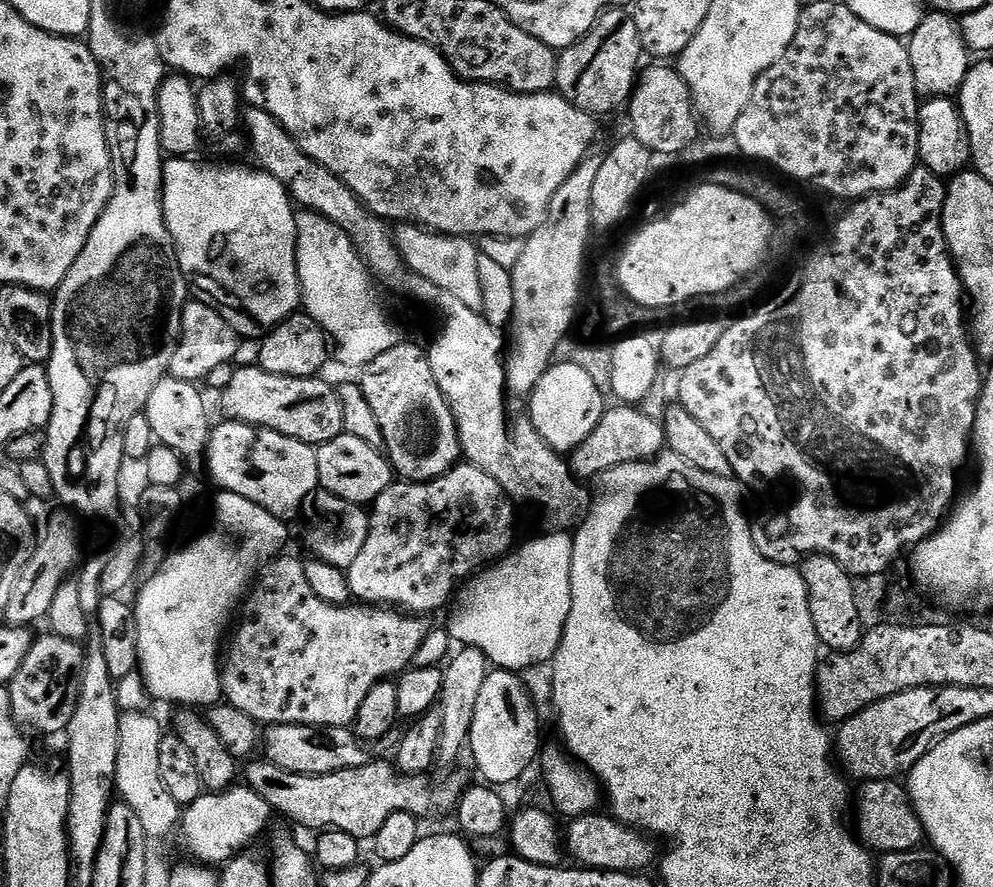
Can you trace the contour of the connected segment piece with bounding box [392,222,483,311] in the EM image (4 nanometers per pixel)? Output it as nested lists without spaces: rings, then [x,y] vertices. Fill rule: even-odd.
[[[407,222],[397,223],[392,230],[393,240],[407,262],[409,268],[420,277],[434,282],[444,290],[461,298],[466,306],[476,311],[483,309],[480,276],[478,276],[478,258],[480,255],[477,245],[467,237],[446,237],[433,233],[419,225]]]

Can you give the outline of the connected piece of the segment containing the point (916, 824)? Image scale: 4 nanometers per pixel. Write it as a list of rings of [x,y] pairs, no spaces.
[[[899,779],[866,780],[861,788],[864,789],[860,792],[860,801],[854,804],[854,832],[865,848],[876,854],[909,852],[925,843],[922,822],[908,796],[907,787]]]

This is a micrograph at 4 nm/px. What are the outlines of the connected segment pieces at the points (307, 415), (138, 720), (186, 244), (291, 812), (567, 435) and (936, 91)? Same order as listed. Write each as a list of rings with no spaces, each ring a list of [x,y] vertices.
[[[253,366],[253,368],[237,367],[230,384],[219,393],[218,398],[220,398],[220,404],[224,407],[225,417],[228,420],[236,420],[240,424],[253,424],[255,428],[269,428],[286,438],[294,438],[298,442],[319,446],[345,435],[340,393],[335,387],[331,388],[326,381],[320,379],[324,378],[319,375],[283,376],[282,374],[270,374],[265,368],[259,366]]]
[[[125,712],[118,722],[118,766],[116,767],[115,791],[123,803],[138,814],[138,822],[142,822],[142,830],[148,835],[149,841],[164,840],[168,835],[177,831],[182,815],[182,805],[174,802],[170,794],[166,791],[166,786],[162,786],[162,774],[158,774],[158,746],[162,738],[166,735],[165,729],[160,729],[160,724],[154,717],[145,712]]]
[[[168,158],[164,161],[164,221],[172,235],[172,244],[176,247],[176,257],[180,263],[180,269],[185,277],[200,276],[200,284],[193,283],[190,288],[191,295],[199,303],[210,306],[226,322],[230,322],[232,329],[241,337],[259,337],[278,327],[285,318],[301,307],[300,275],[296,269],[296,218],[297,209],[294,207],[292,197],[289,196],[282,182],[274,178],[269,172],[259,167],[243,168],[240,164],[199,164],[196,158]]]
[[[256,758],[247,765],[246,784],[262,802],[272,807],[273,813],[280,815],[281,812],[286,819],[304,828],[345,832],[358,841],[367,842],[382,830],[382,822],[386,822],[390,814],[409,812],[417,818],[425,818],[436,804],[436,788],[427,775],[406,776],[388,764],[369,762],[334,774],[311,776],[282,770],[267,758]]]
[[[571,362],[563,363],[553,363],[546,374],[542,374],[530,397],[530,419],[538,434],[546,438],[546,442],[555,452],[571,454],[582,442],[586,442],[586,438],[590,438],[590,434],[594,434],[606,411],[606,396],[594,382],[594,378],[590,378],[586,370],[582,370],[582,366]]]
[[[929,11],[922,23],[907,37],[910,62],[914,66],[914,82],[921,97],[955,97],[966,81],[970,67],[970,49],[960,32],[960,25],[955,15]]]

